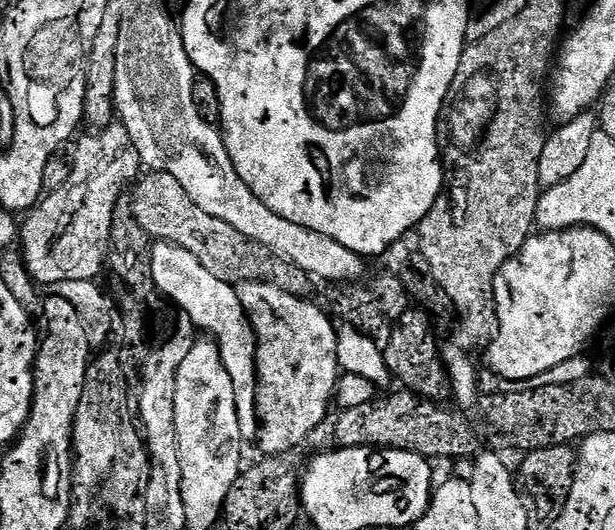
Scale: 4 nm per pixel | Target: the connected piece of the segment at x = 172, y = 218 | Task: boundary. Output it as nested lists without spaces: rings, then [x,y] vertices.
[[[147,172],[133,186],[132,204],[134,214],[140,219],[140,227],[148,231],[151,239],[155,242],[167,241],[176,247],[184,247],[184,251],[192,251],[192,255],[196,255],[196,259],[200,259],[200,263],[204,263],[216,279],[231,283],[268,283],[272,287],[280,287],[280,291],[305,298],[311,296],[310,292],[316,286],[315,278],[300,271],[296,263],[288,263],[288,259],[276,255],[276,251],[264,247],[264,243],[256,243],[256,239],[240,235],[240,231],[236,231],[236,227],[228,227],[224,219],[216,219],[216,215],[208,215],[208,211],[196,207],[188,191],[184,191],[172,175]]]

